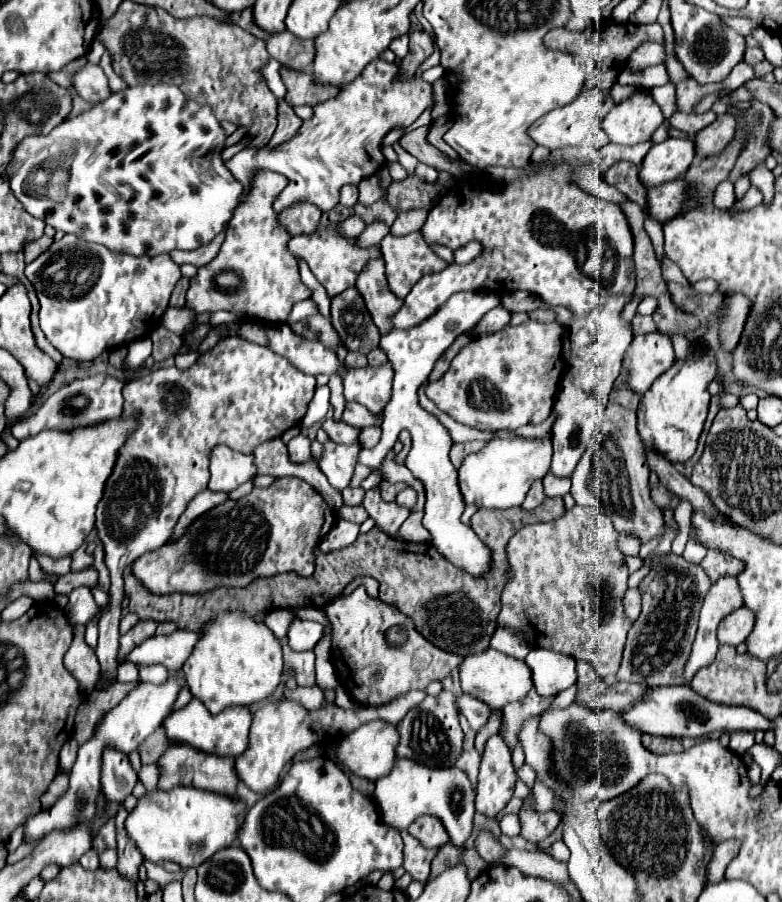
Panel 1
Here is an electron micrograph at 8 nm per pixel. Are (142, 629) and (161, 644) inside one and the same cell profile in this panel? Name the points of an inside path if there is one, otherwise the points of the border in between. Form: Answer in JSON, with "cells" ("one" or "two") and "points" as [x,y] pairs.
{"cells":"two","points":[[125,661],[125,654],[128,654],[129,650],[133,649],[133,646],[139,645],[141,642],[144,642],[149,636],[153,637],[155,635]]}

